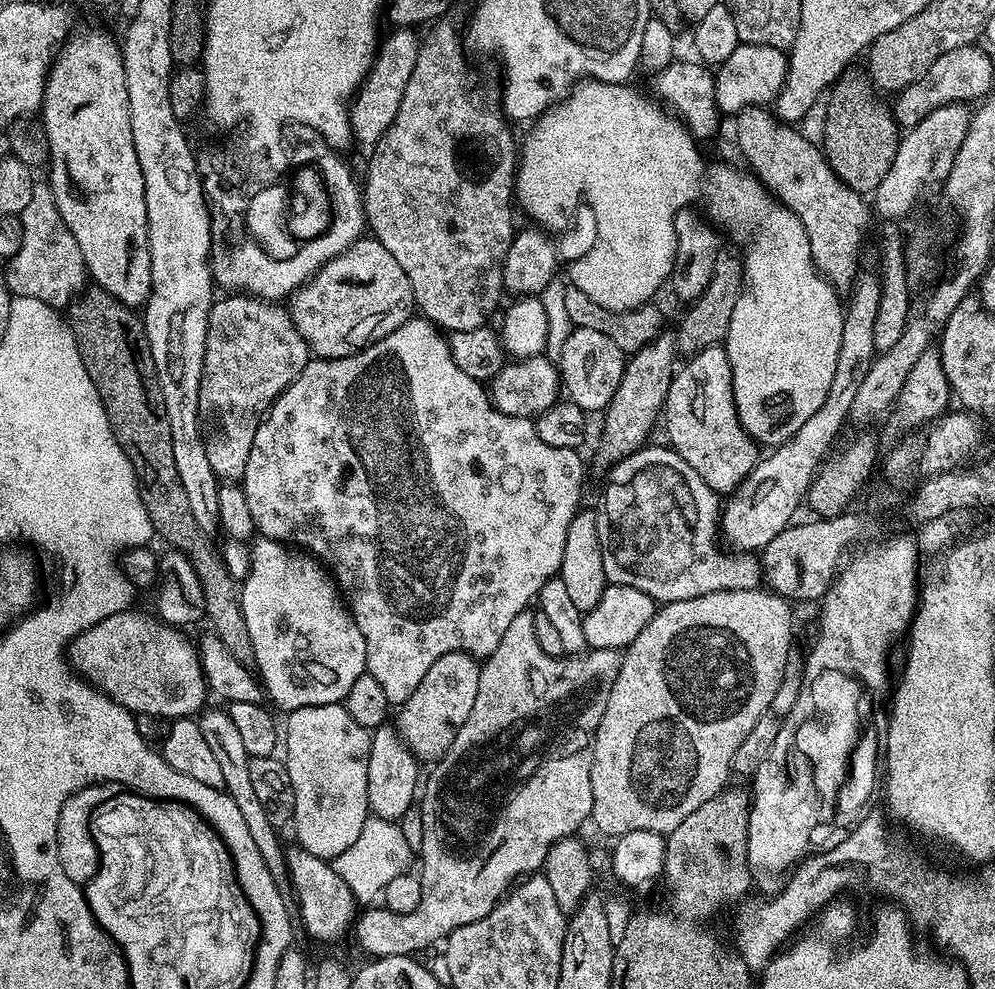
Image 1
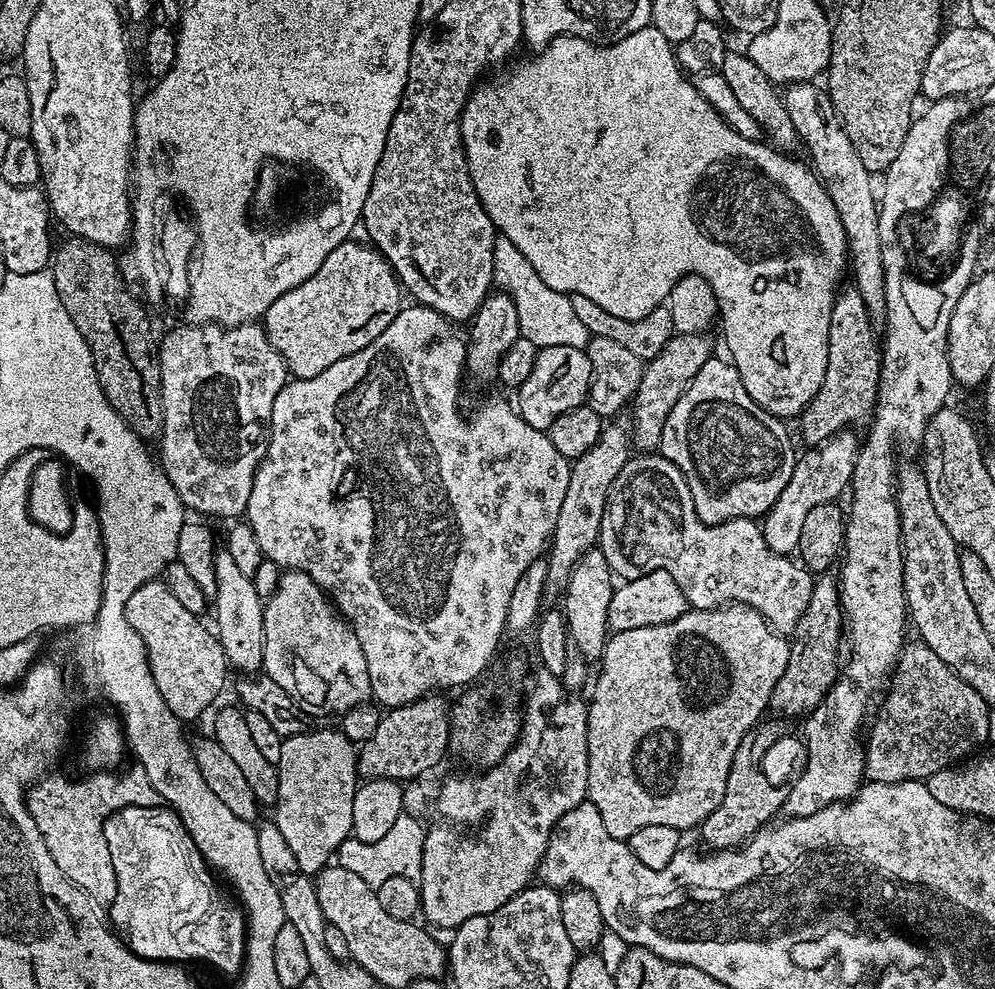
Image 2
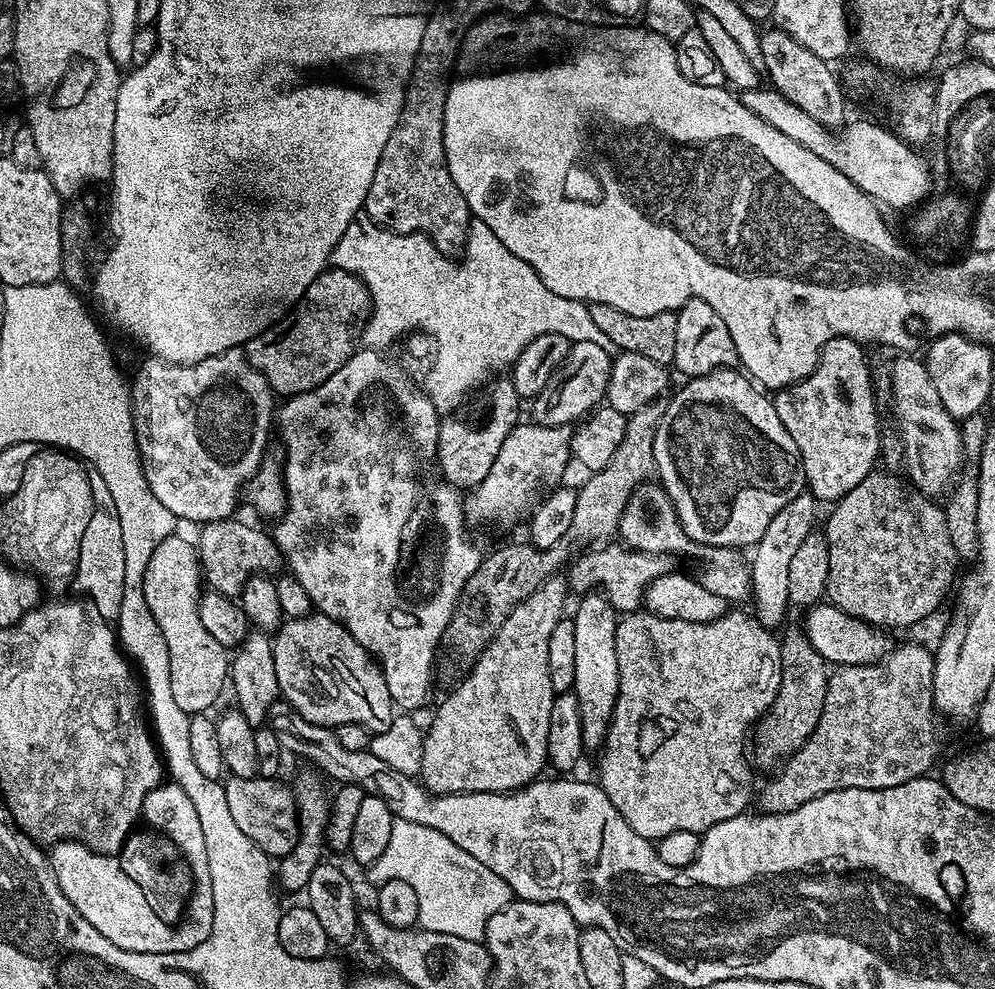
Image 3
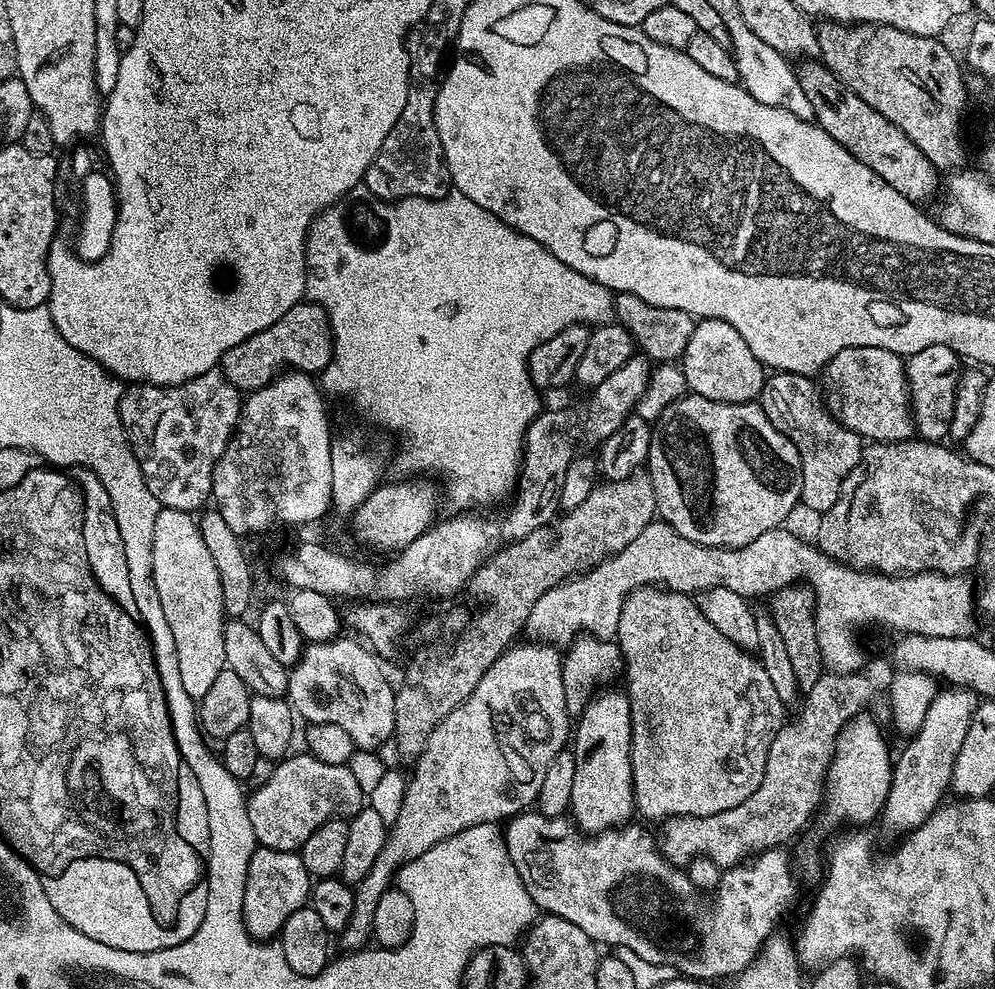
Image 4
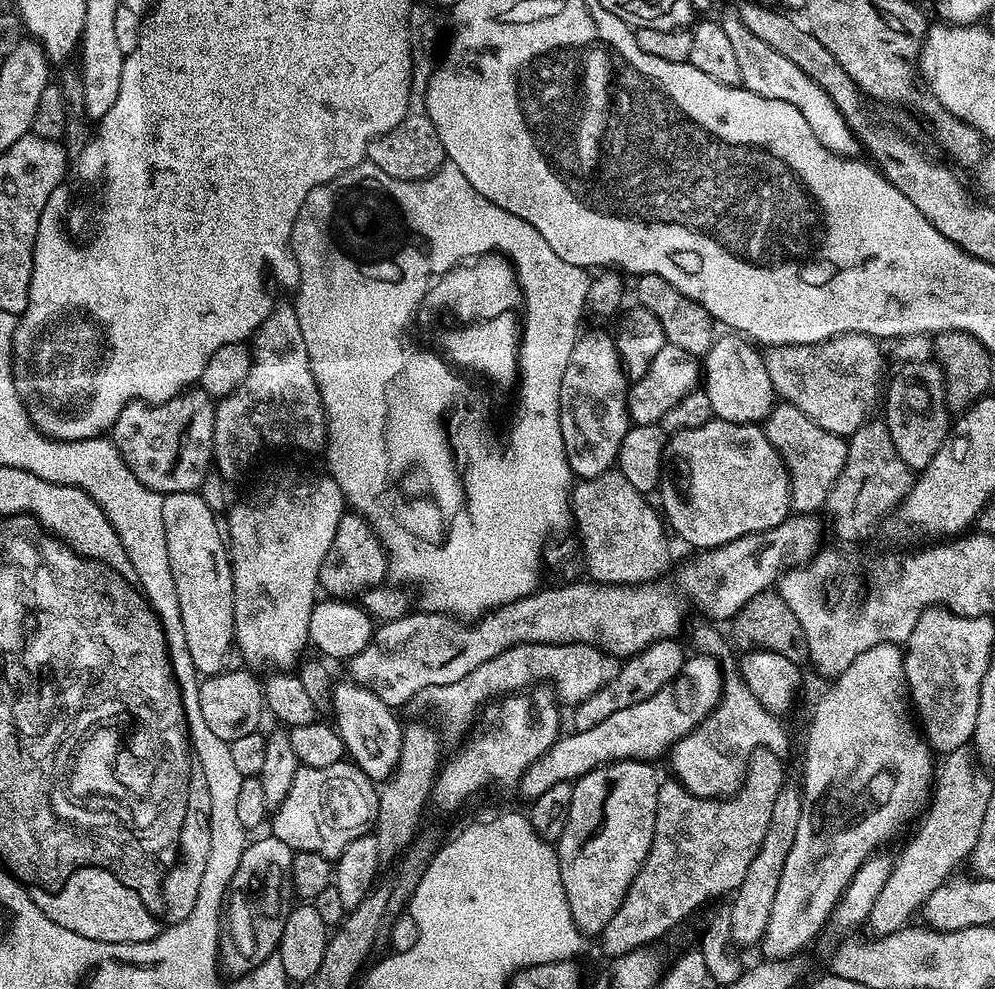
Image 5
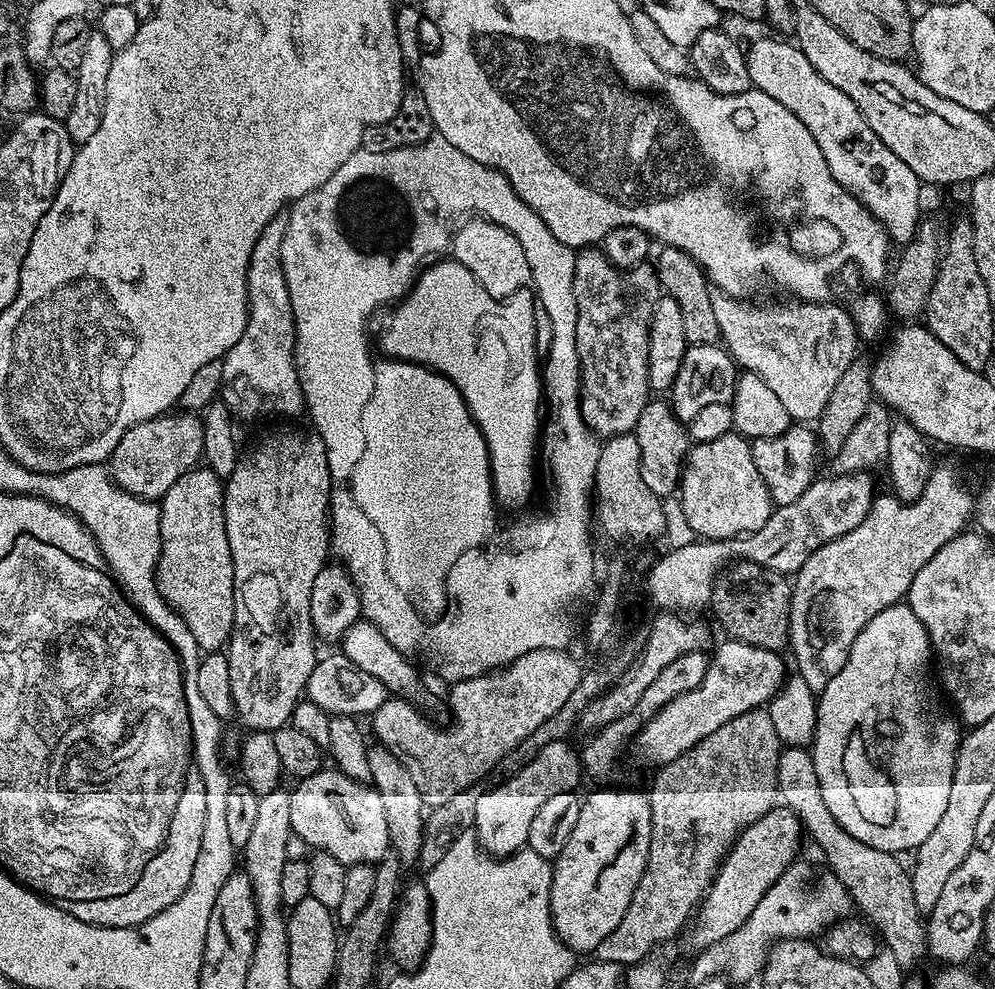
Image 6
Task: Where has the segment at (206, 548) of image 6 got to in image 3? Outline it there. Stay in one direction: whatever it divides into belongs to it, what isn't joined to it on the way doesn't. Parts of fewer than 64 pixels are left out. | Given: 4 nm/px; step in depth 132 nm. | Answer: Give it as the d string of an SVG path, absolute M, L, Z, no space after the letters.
M173 534L158 542L150 554L150 566L142 578L146 606L166 638L170 658L170 691L178 710L189 714L204 712L223 692L230 680L230 652L198 622L198 602L202 591L200 554L195 543Z

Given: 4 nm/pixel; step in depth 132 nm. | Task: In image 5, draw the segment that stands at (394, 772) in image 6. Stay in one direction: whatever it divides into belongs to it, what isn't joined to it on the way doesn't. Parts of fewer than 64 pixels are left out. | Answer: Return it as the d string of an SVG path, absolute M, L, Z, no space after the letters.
M344 678L340 685L330 692L330 710L334 712L334 727L340 733L344 751L351 763L361 768L373 782L383 782L396 768L401 750L401 721L396 721L397 713L378 694L356 684L351 678Z

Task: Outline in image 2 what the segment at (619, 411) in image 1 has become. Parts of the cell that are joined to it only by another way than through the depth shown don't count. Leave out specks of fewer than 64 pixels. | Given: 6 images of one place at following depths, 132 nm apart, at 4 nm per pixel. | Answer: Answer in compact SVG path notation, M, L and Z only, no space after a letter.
M612 418L601 427L598 442L581 456L571 461L570 486L566 486L566 498L558 509L558 522L552 535L552 543L546 552L545 593L549 597L563 597L570 582L570 574L580 565L582 554L597 547L602 530L602 514L606 514L606 498L618 470L630 459L630 424L627 419Z

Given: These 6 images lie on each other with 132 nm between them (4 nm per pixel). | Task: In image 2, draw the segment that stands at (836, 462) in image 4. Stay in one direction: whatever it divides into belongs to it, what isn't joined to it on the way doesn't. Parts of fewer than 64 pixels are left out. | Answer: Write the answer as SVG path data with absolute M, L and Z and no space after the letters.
M855 290L841 291L830 310L828 361L822 386L798 417L809 445L823 444L832 436L856 426L852 424L864 426L871 421L872 413L876 411L876 395L880 385L881 351L877 329L868 316L860 293Z

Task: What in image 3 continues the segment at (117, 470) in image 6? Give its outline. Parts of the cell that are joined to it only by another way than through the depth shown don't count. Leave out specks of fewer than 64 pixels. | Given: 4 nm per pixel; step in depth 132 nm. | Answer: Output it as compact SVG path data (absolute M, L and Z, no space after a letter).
M243 347L231 348L222 354L214 354L197 364L167 364L165 360L160 360L157 356L149 355L148 360L140 364L140 369L136 372L136 377L131 377L130 391L132 394L132 421L134 422L134 434L138 442L140 451L140 461L142 470L146 474L146 482L150 482L150 490L154 490L154 498L174 514L177 521L193 520L196 526L203 526L215 520L226 520L233 515L236 503L241 503L242 489L253 473L260 468L260 463L266 458L264 447L268 444L268 427L274 424L274 404L272 399L274 393L271 386L266 382L266 378L254 366L250 366L248 356Z

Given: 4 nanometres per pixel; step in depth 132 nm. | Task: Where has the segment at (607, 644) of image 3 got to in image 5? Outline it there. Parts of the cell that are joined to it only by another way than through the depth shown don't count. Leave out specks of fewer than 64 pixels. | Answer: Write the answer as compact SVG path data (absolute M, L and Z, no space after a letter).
M614 760L596 765L571 785L568 817L555 850L556 857L560 859L562 886L566 890L570 918L574 918L585 937L592 938L603 932L610 918L614 918L652 845L656 799L662 783L652 767L647 760Z

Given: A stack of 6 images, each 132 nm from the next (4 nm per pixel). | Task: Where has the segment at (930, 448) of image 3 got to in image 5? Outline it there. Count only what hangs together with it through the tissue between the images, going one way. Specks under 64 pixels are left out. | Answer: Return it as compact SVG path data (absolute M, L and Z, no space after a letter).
M842 334L817 344L787 344L777 348L769 347L763 353L766 374L770 374L772 390L783 403L798 406L810 422L818 422L822 430L830 430L830 434L850 437L873 415L872 407L877 407L882 396L882 380L884 358L880 354L881 345L871 336L862 334Z

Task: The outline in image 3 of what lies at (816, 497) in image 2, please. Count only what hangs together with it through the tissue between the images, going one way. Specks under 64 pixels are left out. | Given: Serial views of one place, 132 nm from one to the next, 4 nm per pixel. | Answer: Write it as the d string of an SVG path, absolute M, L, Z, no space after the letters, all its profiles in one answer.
M801 494L794 498L774 518L770 518L770 526L766 526L766 534L762 534L760 541L754 545L754 551L750 556L750 567L752 570L752 595L751 603L756 603L754 615L757 622L763 628L776 630L776 627L784 620L784 615L790 611L788 595L790 594L790 561L794 558L798 546L806 539L806 534L814 530L812 524L816 520L816 507L818 501L811 494Z

